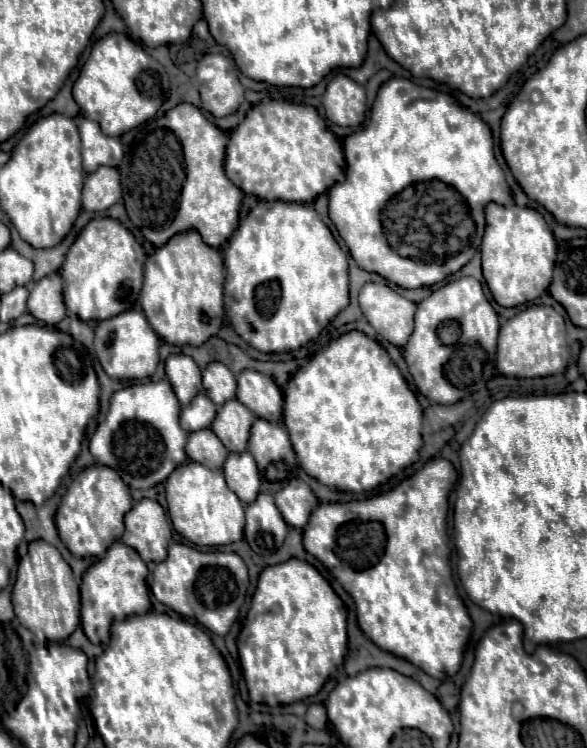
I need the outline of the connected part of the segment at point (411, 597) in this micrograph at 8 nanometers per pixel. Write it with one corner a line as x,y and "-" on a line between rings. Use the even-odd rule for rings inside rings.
432,458
426,462
422,470
414,476
404,480
394,490
380,494
360,502
344,502
344,504
319,504
310,518
310,524
304,528
304,548
312,556
316,556
332,576
344,586
344,590
354,598
358,626
360,630
382,650
400,656
414,666
422,668
426,674
434,678
448,678
460,670
462,650
470,636
470,616
466,612
464,602
460,600
456,586
452,582
450,570
450,548
448,548
448,534
446,534
446,518
448,518
448,492
456,482
458,472
450,460
-
350,520
374,520
384,524
386,530
386,546
382,556
374,556
374,564
366,570
354,570
344,564
334,554
336,544
336,530
340,524

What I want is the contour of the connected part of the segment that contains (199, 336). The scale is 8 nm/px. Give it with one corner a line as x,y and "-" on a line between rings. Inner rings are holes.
196,230
182,232
144,264
140,306
158,336
172,346
200,346
224,324
224,262
222,254
206,246

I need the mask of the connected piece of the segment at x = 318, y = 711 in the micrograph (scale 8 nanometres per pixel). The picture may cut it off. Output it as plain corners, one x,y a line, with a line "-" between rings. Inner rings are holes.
312,702
308,706
308,712
306,712
306,724
316,728
316,730
322,730
328,726
328,716
326,716
326,710
324,710
324,704
318,704
318,702

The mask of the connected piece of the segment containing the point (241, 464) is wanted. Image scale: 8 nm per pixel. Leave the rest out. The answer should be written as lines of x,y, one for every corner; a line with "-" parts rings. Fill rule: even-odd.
232,452
224,464
224,476
230,490
234,490
244,504
256,500
260,492
260,476
250,452

